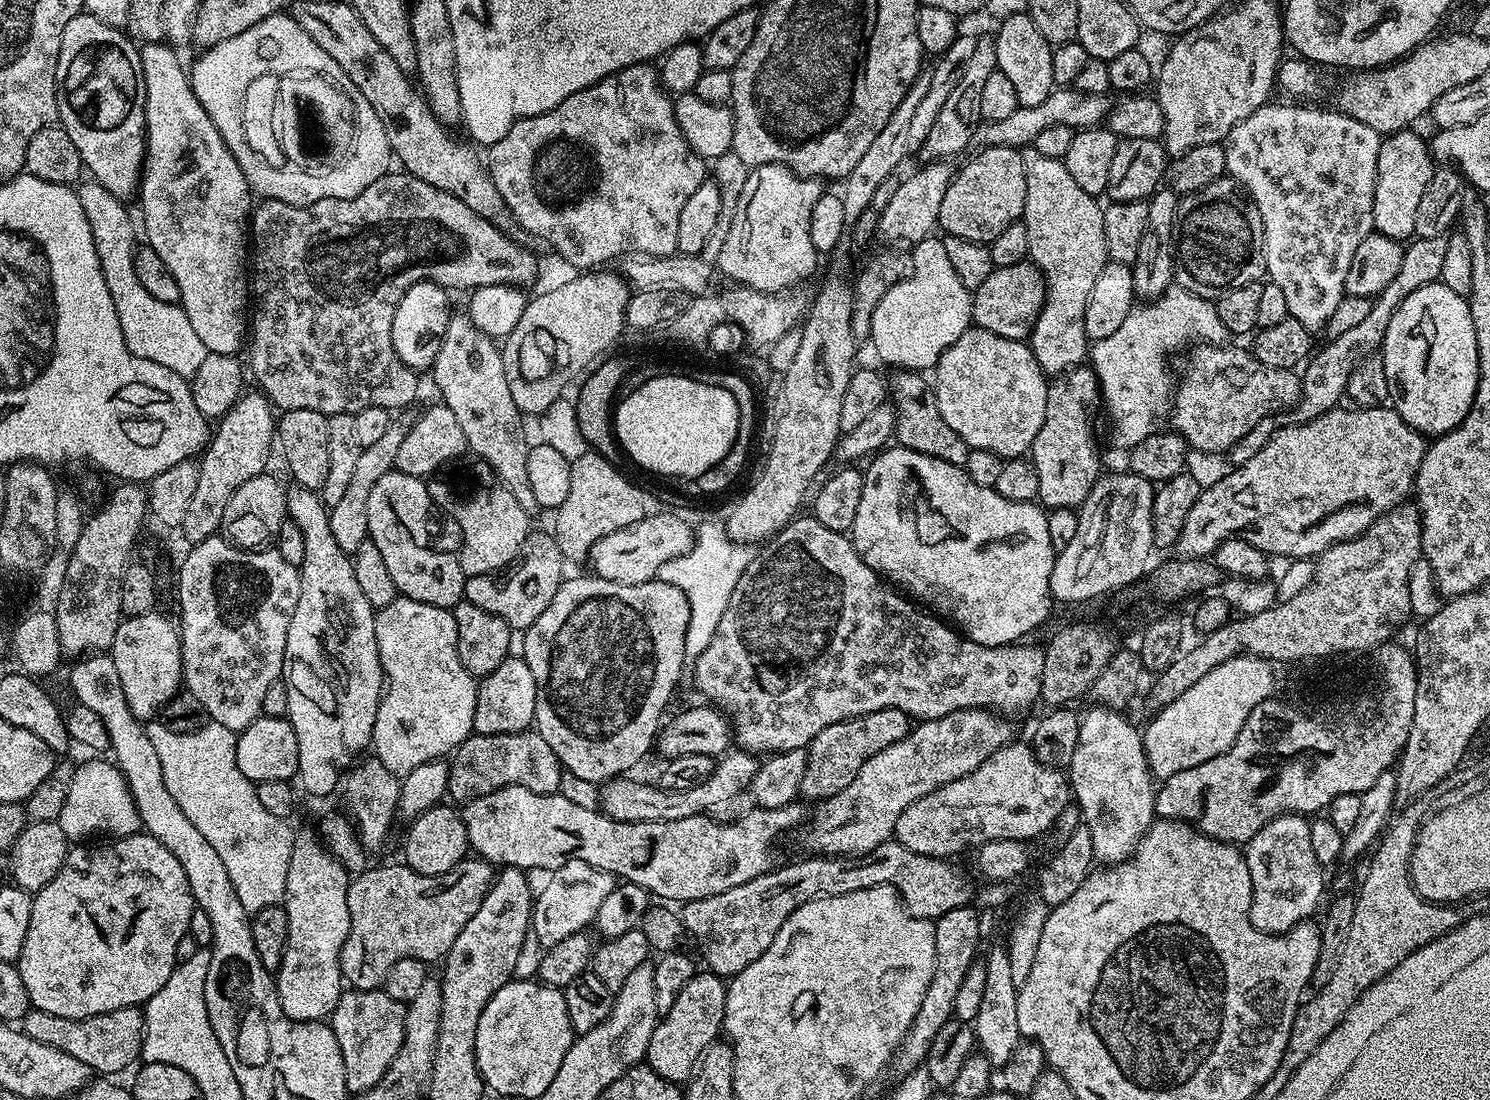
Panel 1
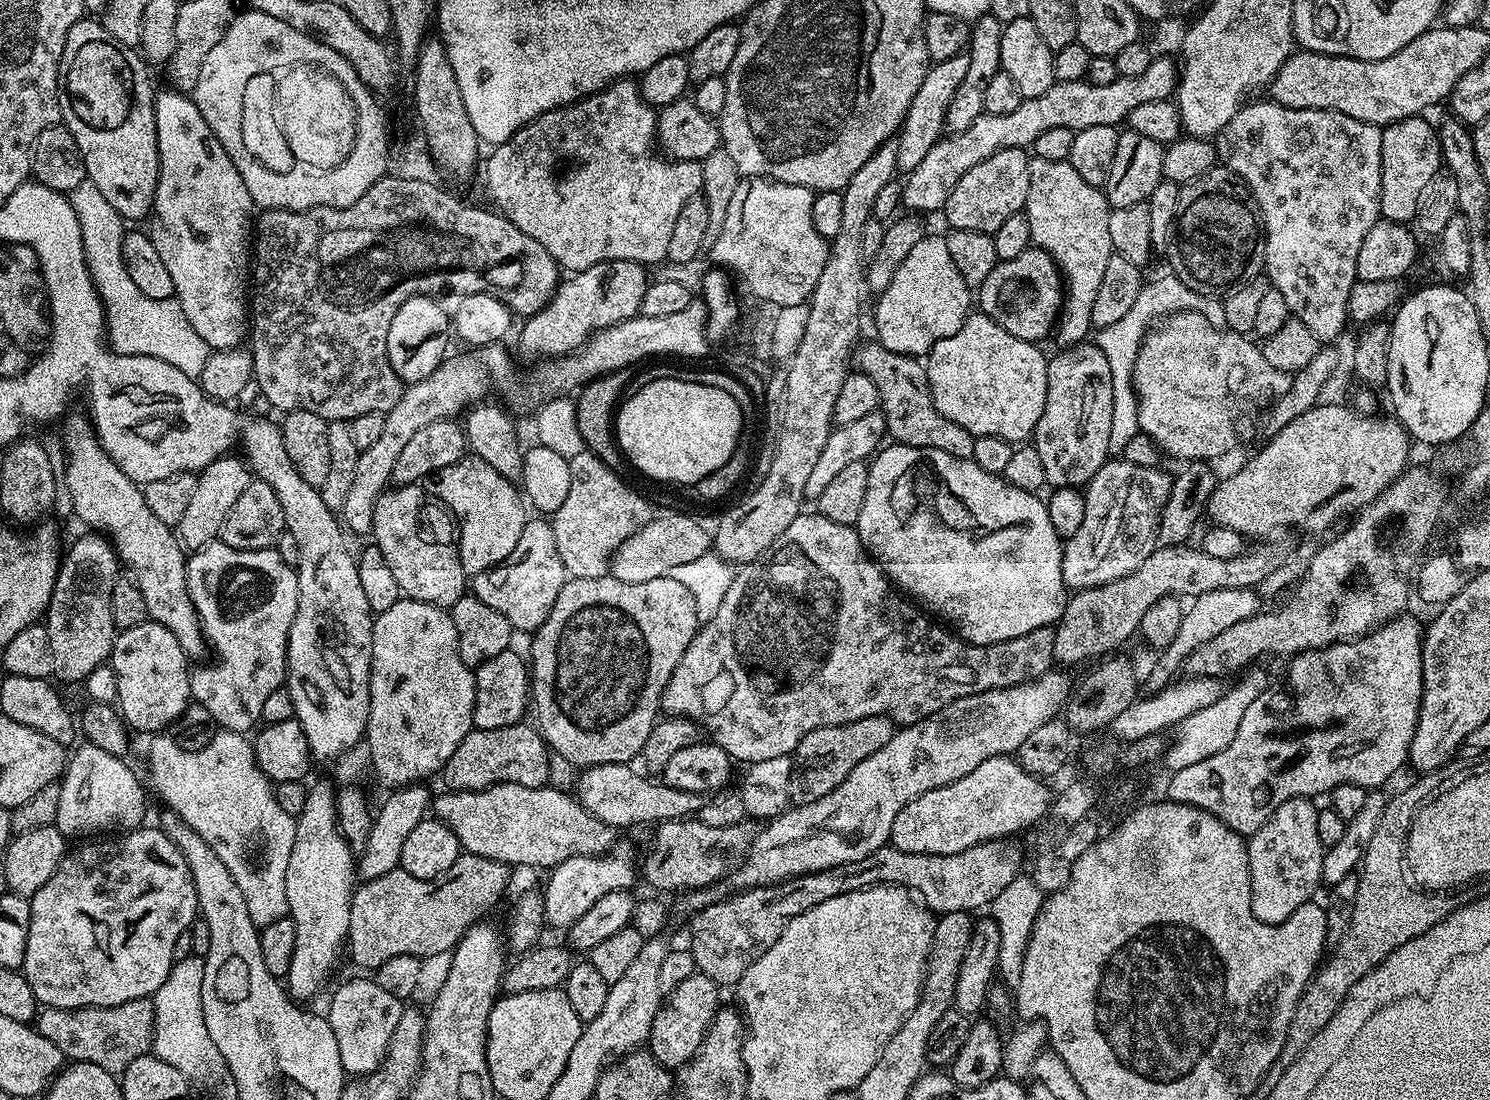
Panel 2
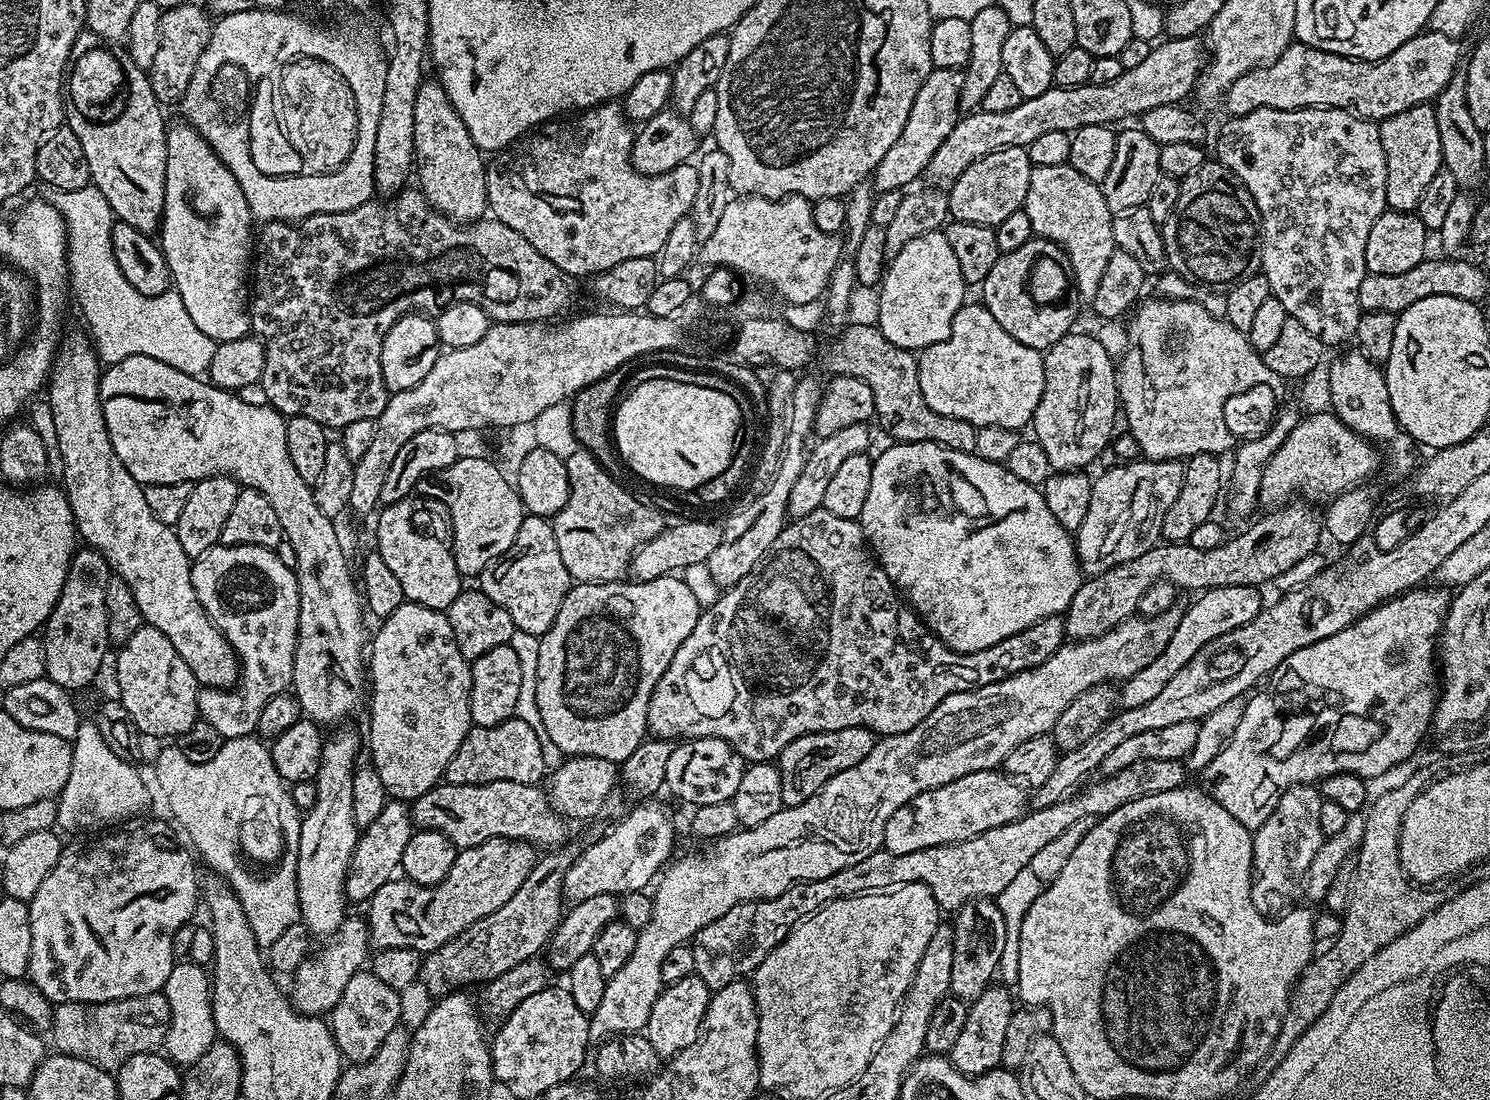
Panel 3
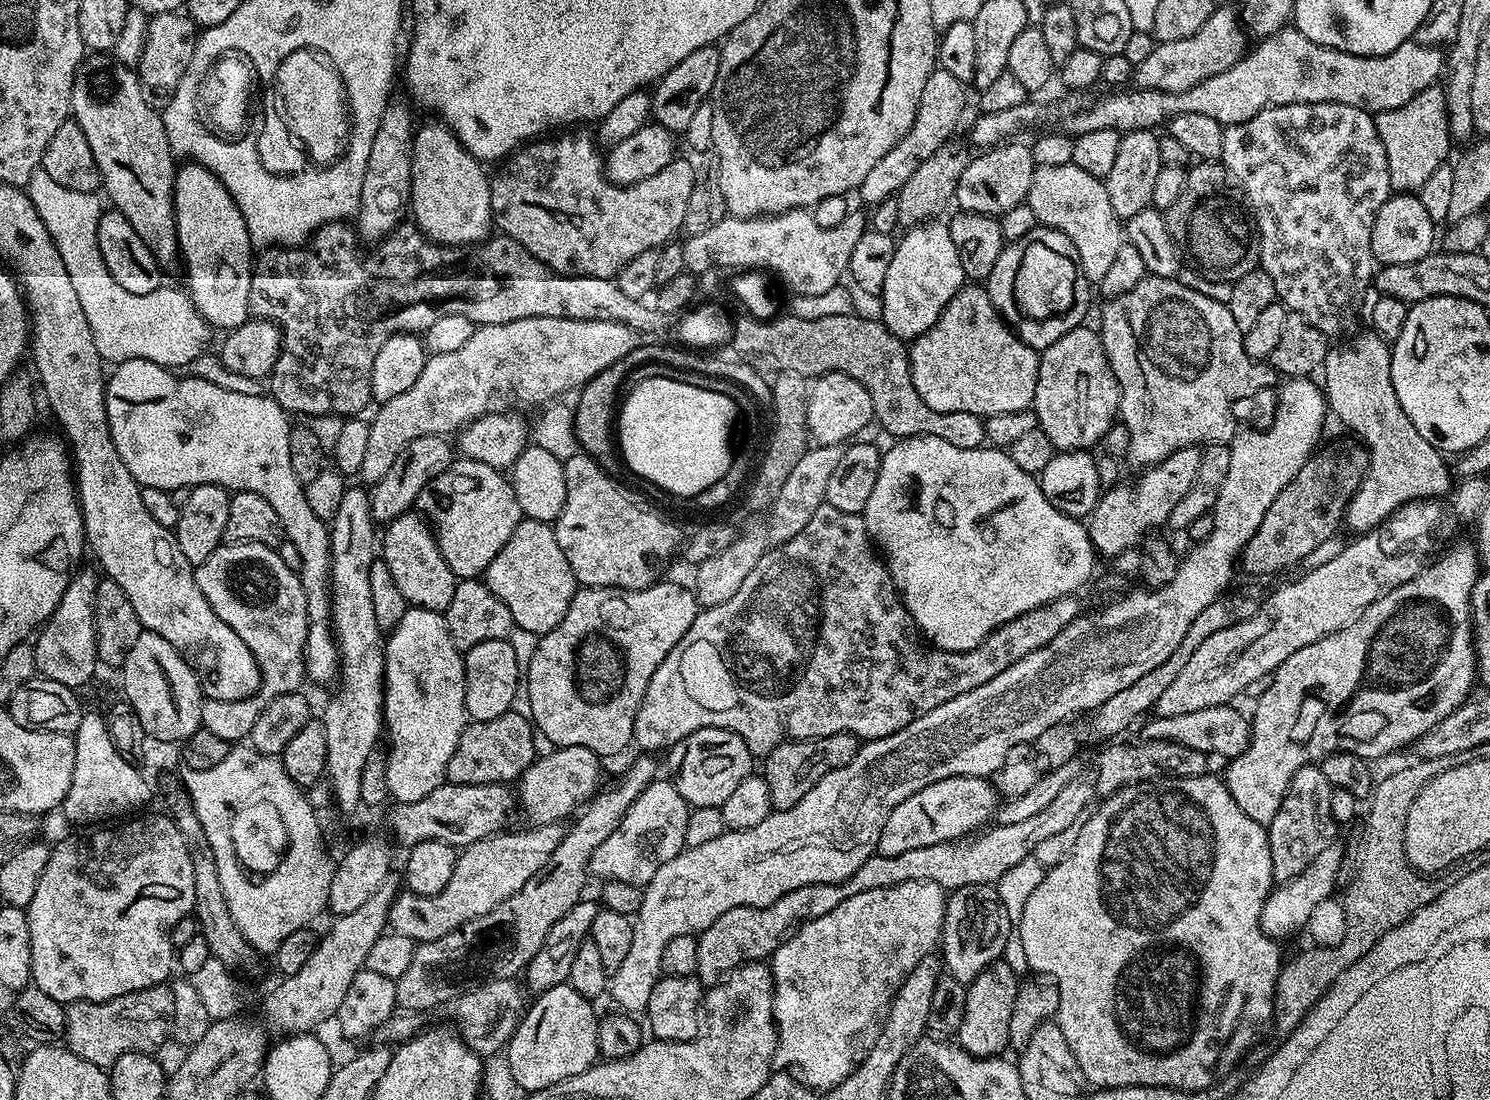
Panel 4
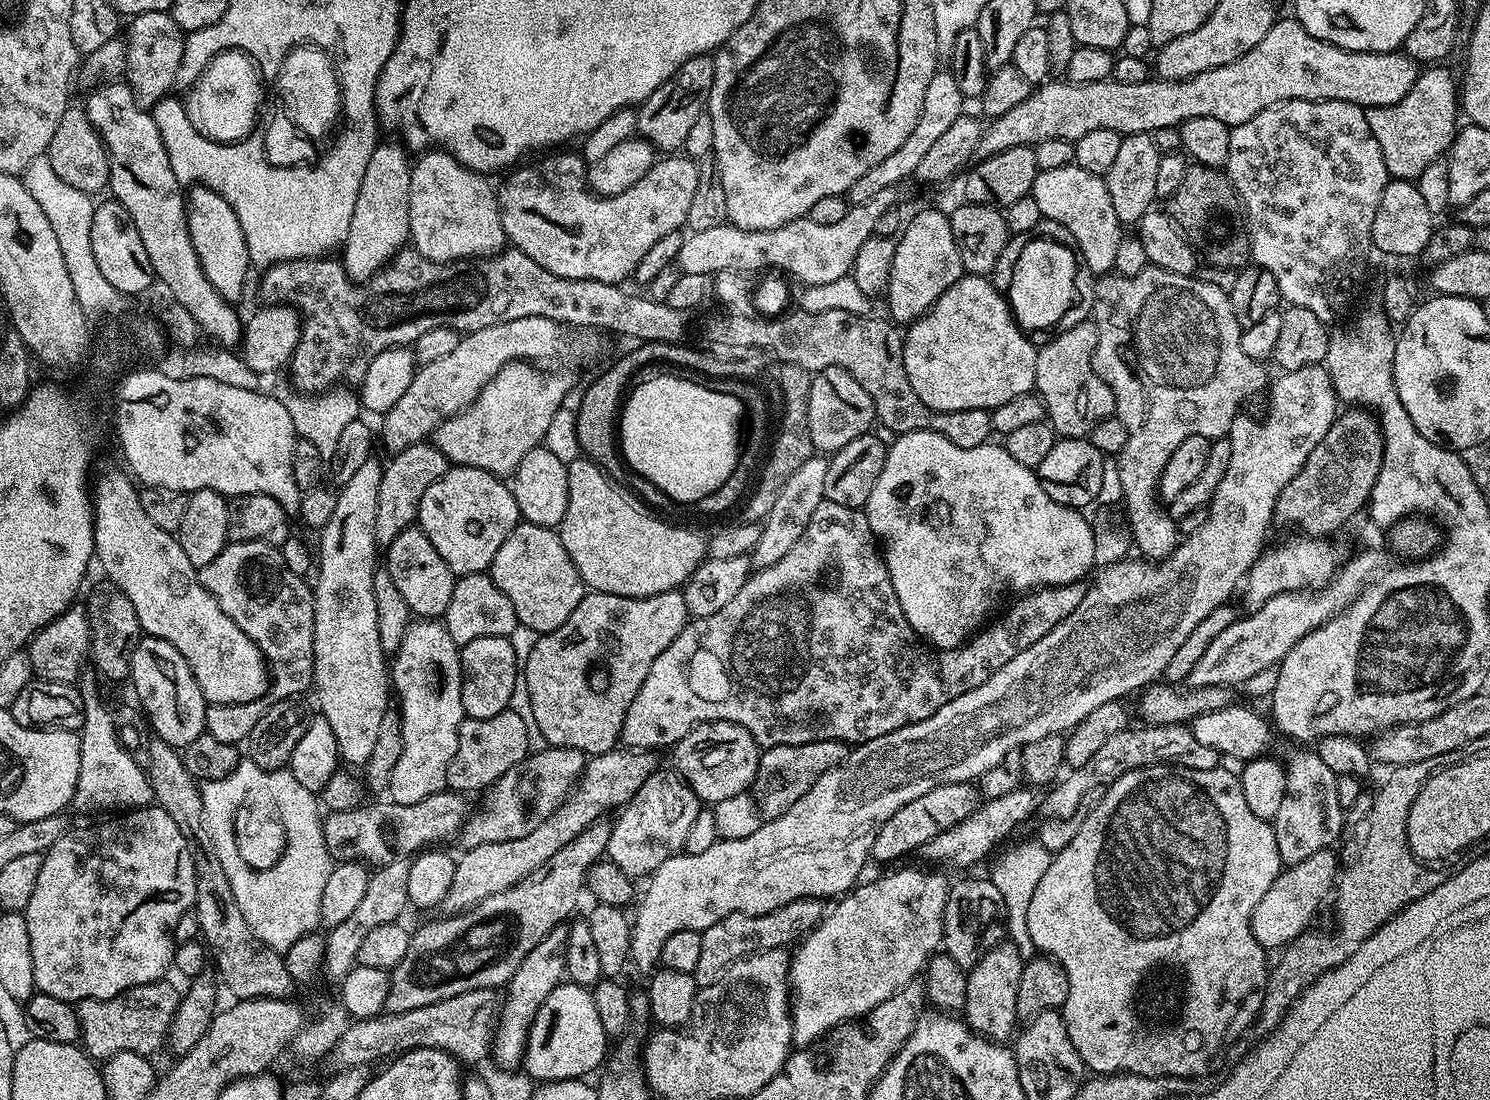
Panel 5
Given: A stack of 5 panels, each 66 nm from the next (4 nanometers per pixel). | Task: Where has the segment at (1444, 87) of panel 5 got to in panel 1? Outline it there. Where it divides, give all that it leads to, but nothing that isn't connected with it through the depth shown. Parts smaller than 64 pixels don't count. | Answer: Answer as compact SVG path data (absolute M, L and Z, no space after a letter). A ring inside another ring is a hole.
M1406 127L1400 132L1387 133L1380 141L1378 150L1378 174L1374 186L1374 218L1372 227L1377 232L1386 234L1386 238L1394 238L1408 242L1416 236L1414 222L1418 214L1418 202L1426 186L1430 186L1430 178L1435 174L1432 150L1427 139L1423 140L1418 133Z

